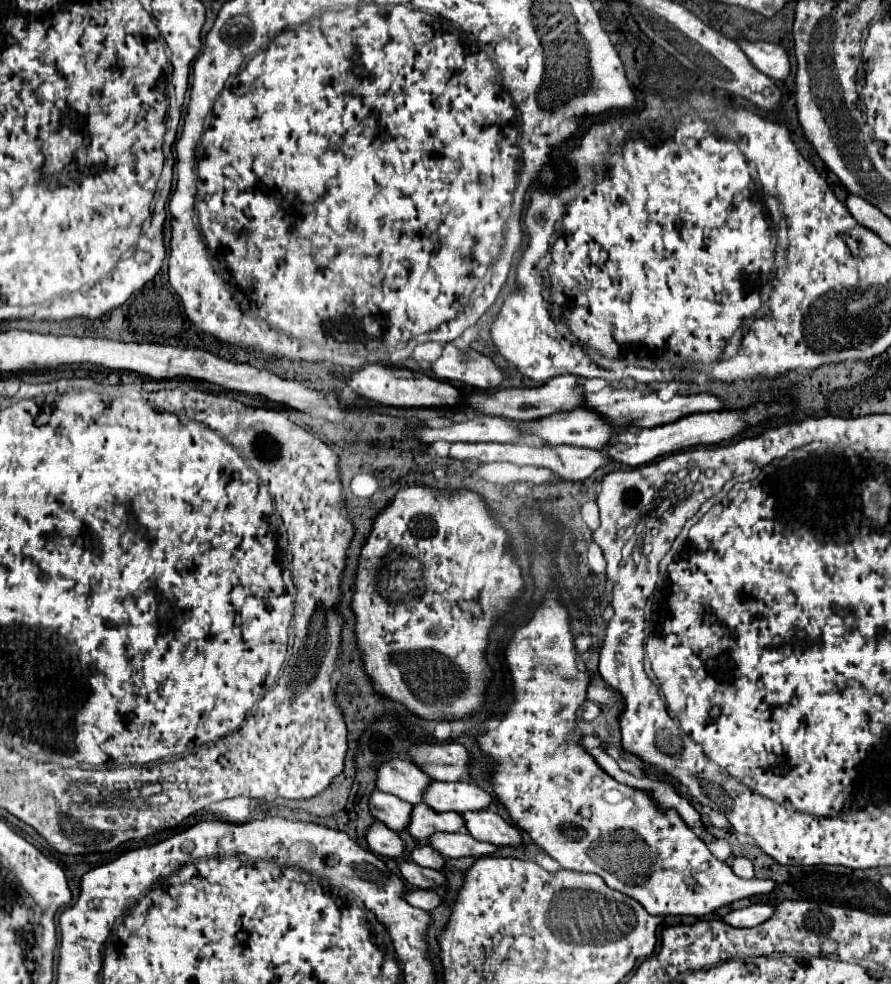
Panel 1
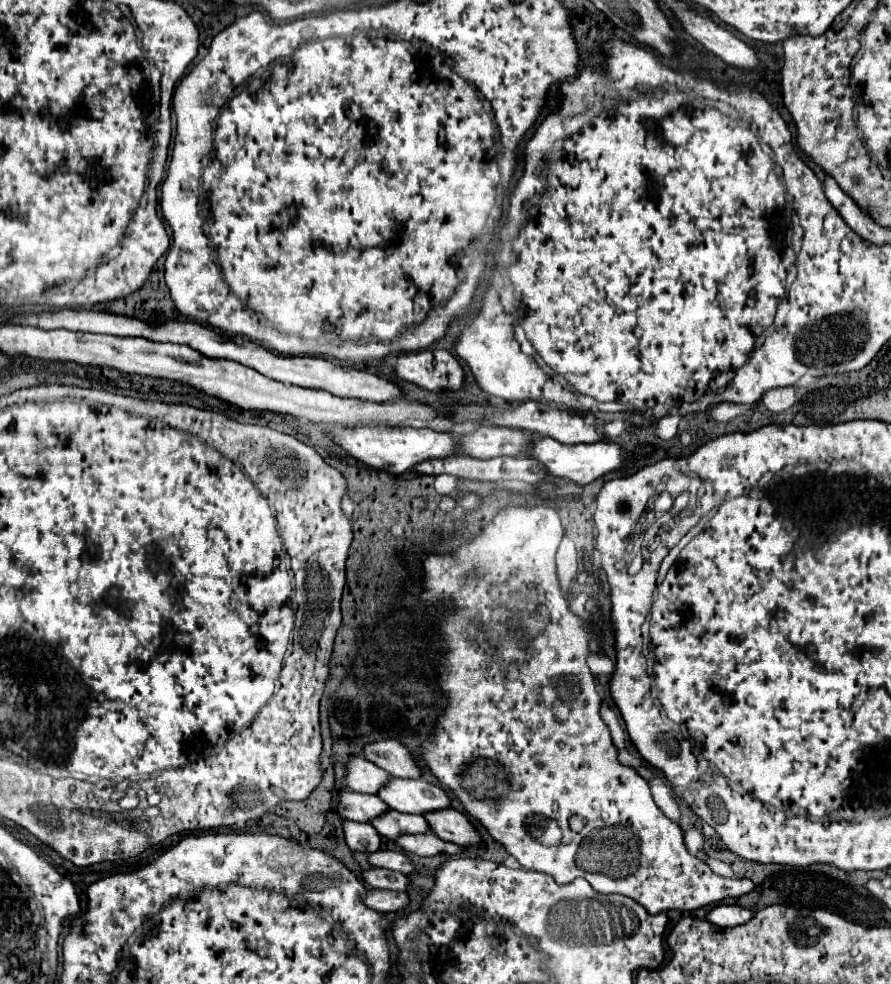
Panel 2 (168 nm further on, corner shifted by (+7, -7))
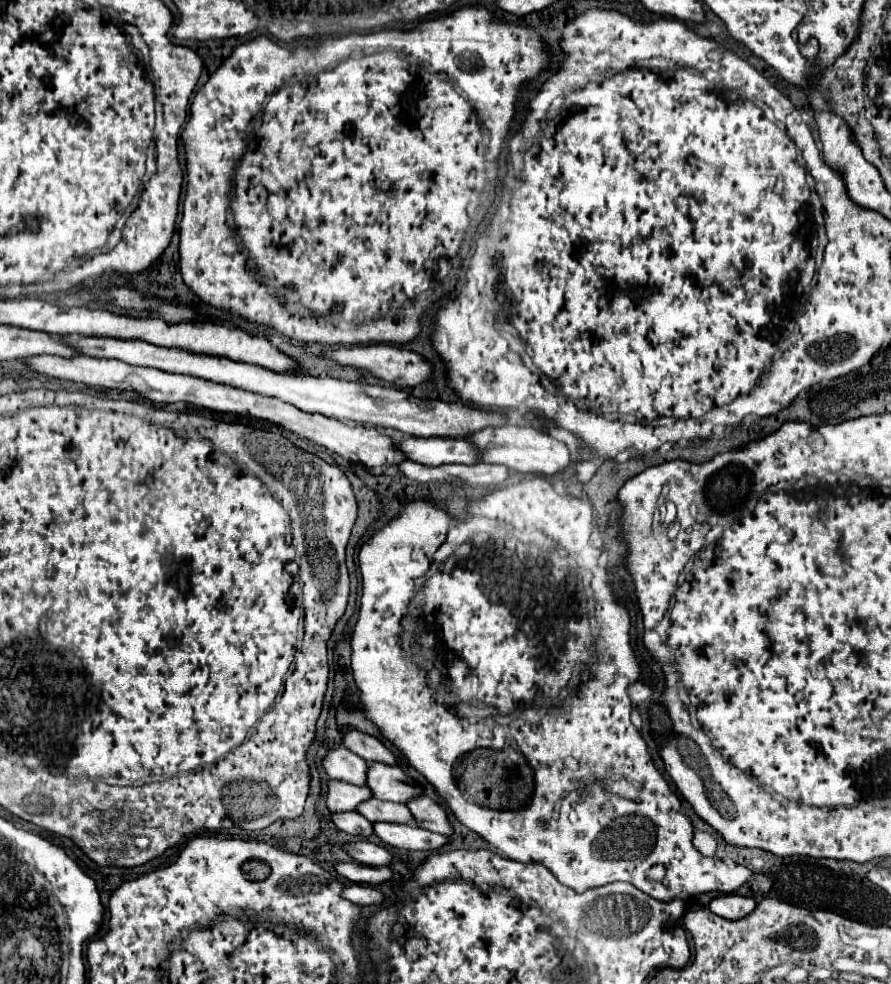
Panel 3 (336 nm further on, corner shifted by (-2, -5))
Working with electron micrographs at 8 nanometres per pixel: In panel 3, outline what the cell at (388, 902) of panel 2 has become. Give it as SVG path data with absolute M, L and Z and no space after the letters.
M353 884L347 886L343 890L343 896L359 906L375 906L381 904L385 900L385 894L379 888L371 888L371 886L361 886L361 884Z

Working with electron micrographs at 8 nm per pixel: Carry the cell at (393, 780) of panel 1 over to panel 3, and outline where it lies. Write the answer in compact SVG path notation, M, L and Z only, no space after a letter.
M345 746L335 748L325 756L323 768L333 780L343 780L355 786L367 786L367 762Z

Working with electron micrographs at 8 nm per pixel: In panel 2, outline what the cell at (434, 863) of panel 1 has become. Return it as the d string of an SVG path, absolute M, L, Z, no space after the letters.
M378 850L374 854L368 854L368 864L376 866L376 868L396 870L396 872L402 872L402 874L410 874L414 870L414 866L406 858L406 854L394 852L394 850Z

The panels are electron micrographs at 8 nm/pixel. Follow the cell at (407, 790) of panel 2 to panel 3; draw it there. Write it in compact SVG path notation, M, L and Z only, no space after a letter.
M371 762L369 766L367 786L373 790L375 798L407 804L409 800L425 794L423 788L399 766L385 766L381 762Z

